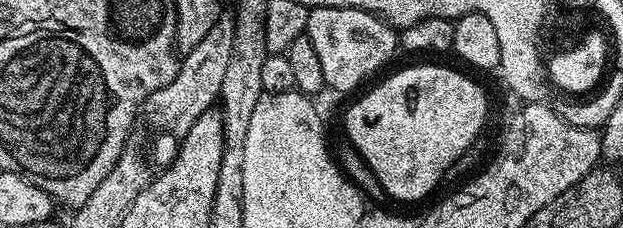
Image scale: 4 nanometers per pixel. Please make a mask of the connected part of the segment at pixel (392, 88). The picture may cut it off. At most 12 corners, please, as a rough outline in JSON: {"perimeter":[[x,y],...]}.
{"perimeter":[[409,65],[345,133],[387,196],[423,200],[480,135],[465,73]]}

